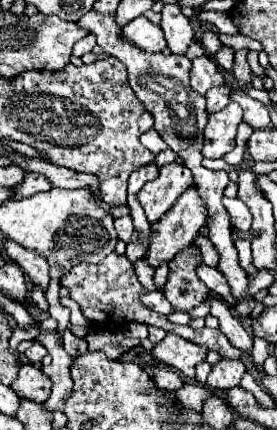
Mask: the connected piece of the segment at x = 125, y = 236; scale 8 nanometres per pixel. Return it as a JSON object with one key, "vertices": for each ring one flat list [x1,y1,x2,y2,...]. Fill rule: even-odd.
{"vertices":[[126,215,126,217,118,217,118,219,114,219,114,227,116,227,116,233,118,233,118,237,122,239,122,241,130,241,130,237,132,237,132,231,134,231,134,225,132,225,132,217,130,215]]}

